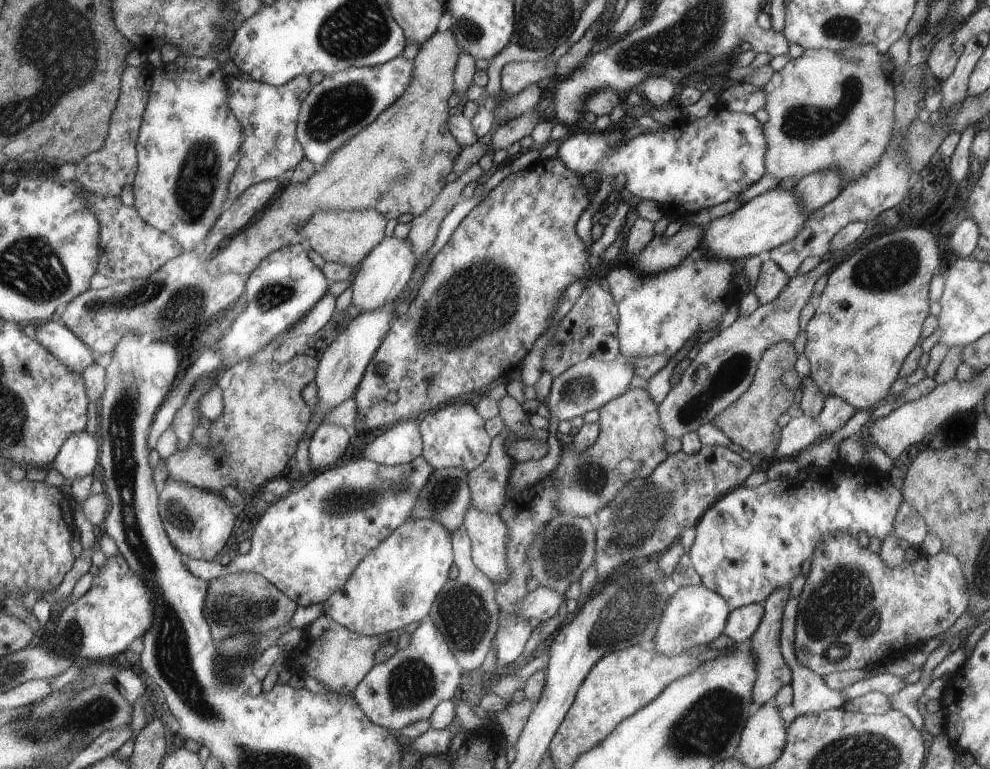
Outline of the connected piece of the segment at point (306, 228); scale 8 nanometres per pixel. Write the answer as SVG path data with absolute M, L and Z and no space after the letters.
M323 209L317 211L297 232L306 239L312 250L322 256L325 262L343 263L350 267L363 262L385 238L387 218L373 209L362 211L338 211Z

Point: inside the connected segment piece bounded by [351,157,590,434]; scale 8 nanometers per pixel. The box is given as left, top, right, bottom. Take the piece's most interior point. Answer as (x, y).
(488, 295)

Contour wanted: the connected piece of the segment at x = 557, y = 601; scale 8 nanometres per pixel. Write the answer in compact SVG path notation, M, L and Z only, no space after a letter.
M539 587L534 592L529 592L524 599L517 603L517 614L522 619L536 618L539 621L546 621L558 613L564 595L559 596L554 590L547 587Z

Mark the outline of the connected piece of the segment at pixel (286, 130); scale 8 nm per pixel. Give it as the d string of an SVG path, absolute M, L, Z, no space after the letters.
M298 76L283 86L268 85L260 80L227 77L228 105L243 128L242 155L227 192L228 206L235 203L249 187L266 180L278 179L304 160L306 154L296 134L299 113L311 88L309 77L306 76Z

